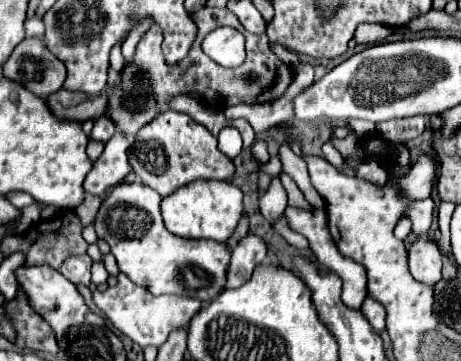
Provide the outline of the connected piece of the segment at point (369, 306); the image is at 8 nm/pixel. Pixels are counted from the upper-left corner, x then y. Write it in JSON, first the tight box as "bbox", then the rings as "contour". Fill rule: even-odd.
{"bbox":[361,295,385,333],"contour":[[[373,295],[365,297],[361,311],[371,321],[371,325],[377,329],[377,333],[381,333],[385,329],[385,307]]]}

